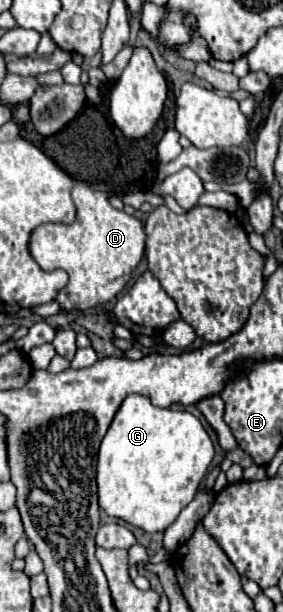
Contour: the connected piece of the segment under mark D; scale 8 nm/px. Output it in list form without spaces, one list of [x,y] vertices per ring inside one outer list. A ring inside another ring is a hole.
[[[75,183],[71,191],[77,207],[77,219],[71,225],[41,225],[33,231],[29,251],[41,269],[65,269],[69,283],[59,291],[57,303],[65,311],[87,311],[91,307],[109,303],[129,283],[133,271],[145,255],[145,225],[135,215],[113,209],[107,197],[93,191],[88,183]]]

